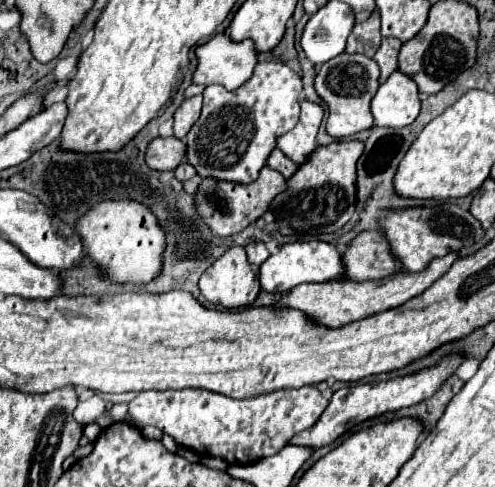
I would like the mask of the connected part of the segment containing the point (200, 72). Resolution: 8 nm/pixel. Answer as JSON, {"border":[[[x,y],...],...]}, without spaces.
{"border":[[[225,33],[215,35],[205,45],[195,49],[197,69],[193,83],[197,85],[223,85],[225,89],[237,89],[251,77],[257,65],[257,53],[251,41],[233,43]]]}

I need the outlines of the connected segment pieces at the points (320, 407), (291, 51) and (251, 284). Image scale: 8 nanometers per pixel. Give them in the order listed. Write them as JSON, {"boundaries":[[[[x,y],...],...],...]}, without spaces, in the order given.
{"boundaries":[[[[315,385],[299,389],[273,391],[253,399],[231,399],[205,389],[165,389],[165,391],[143,391],[129,403],[129,415],[137,427],[153,425],[163,433],[171,435],[177,445],[193,449],[199,455],[221,457],[229,465],[255,463],[267,455],[275,455],[289,441],[313,427],[327,407],[327,399],[317,391]]],[[[285,33],[285,37],[283,37],[283,41],[279,43],[279,47],[273,49],[273,55],[275,55],[277,59],[281,59],[283,63],[295,59],[295,57],[297,57],[297,51],[295,51],[295,45],[293,45],[293,35]]],[[[233,247],[227,253],[223,253],[211,267],[205,269],[205,273],[199,279],[199,289],[201,289],[203,297],[217,307],[225,307],[225,309],[243,307],[243,305],[253,303],[259,289],[261,289],[257,275],[259,275],[259,267],[247,261],[245,249]]]]}

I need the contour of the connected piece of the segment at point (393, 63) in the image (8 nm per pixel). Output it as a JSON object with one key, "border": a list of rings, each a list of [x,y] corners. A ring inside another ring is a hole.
{"border":[[[389,37],[389,39],[383,39],[381,41],[381,47],[373,55],[375,63],[381,69],[381,77],[379,77],[381,83],[385,83],[387,77],[397,69],[397,53],[399,53],[399,47],[401,47],[401,41]]]}

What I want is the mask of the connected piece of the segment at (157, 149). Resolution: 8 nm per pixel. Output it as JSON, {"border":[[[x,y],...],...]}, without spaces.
{"border":[[[155,137],[145,153],[145,161],[151,169],[173,171],[185,157],[185,143],[177,137]]]}

